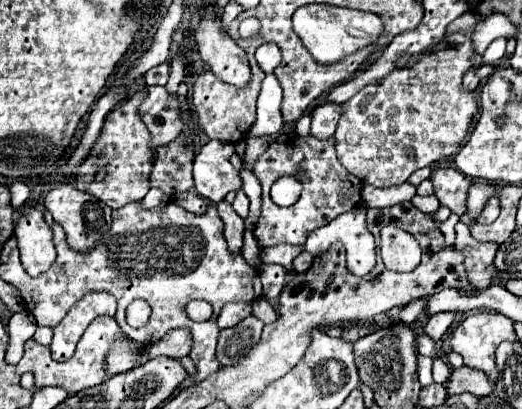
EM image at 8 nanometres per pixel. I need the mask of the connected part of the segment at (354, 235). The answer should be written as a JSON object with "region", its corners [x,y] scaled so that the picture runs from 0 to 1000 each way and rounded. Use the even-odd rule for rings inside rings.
{"region":[[[695,506],[657,521],[626,550],[596,565],[584,614],[607,628],[611,619],[626,619],[626,609],[646,589],[653,589],[665,609],[669,653],[692,653],[684,672],[703,672],[703,663],[718,648],[718,594],[715,575],[703,565]]]}

